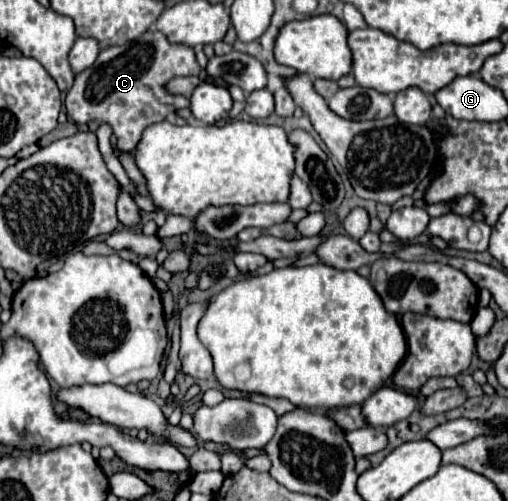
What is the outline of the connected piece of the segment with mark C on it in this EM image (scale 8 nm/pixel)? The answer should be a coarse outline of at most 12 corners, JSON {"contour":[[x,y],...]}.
{"contour":[[151,28],[103,48],[65,98],[77,124],[107,122],[129,152],[189,98],[193,48]]}

